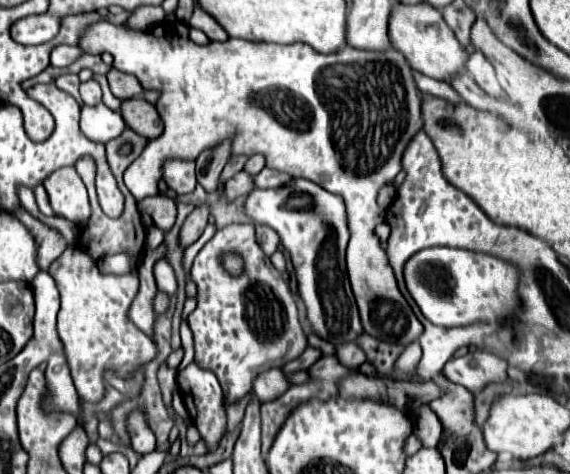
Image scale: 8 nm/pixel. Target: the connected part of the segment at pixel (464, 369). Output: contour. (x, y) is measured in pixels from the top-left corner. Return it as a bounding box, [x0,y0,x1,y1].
[442,349,508,393]

